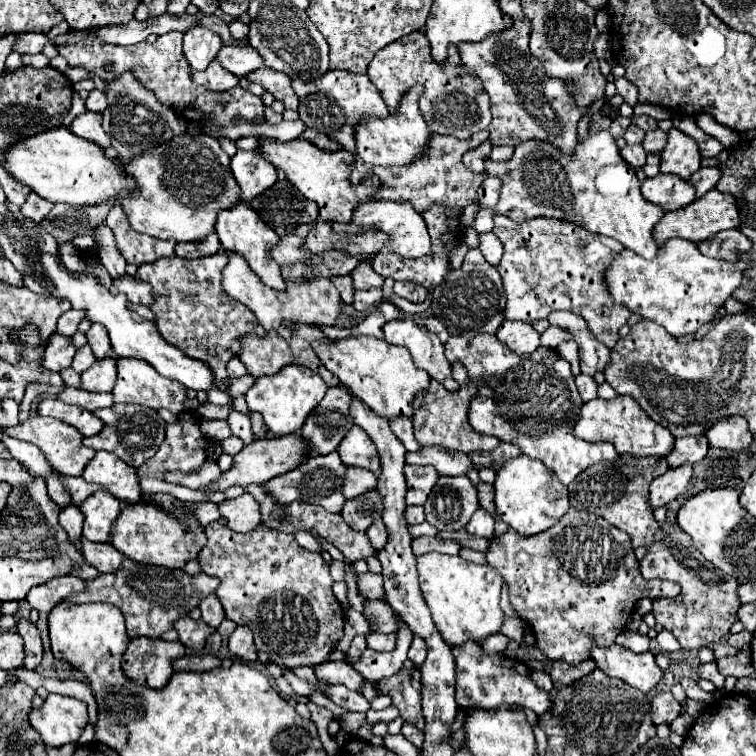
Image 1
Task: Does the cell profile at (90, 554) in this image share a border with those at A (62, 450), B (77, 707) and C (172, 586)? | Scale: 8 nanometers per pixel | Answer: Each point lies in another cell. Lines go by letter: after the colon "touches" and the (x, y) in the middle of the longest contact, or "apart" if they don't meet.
A: apart
B: apart
C: touches (115, 571)

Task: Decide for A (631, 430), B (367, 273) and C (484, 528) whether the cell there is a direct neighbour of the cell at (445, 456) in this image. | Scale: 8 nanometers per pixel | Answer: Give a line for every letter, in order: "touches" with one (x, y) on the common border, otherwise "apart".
A: apart
B: apart
C: apart

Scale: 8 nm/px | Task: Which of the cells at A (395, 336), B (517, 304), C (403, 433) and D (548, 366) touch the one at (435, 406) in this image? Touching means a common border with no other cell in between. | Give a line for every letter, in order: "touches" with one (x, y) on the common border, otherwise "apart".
A: touches (454, 379)
B: apart
C: touches (414, 434)
D: touches (471, 401)

